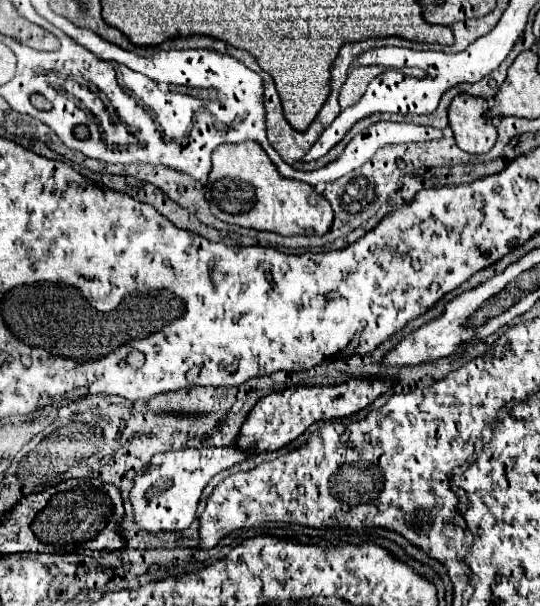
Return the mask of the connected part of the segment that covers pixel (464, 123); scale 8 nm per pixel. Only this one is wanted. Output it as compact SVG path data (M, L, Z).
M459 94L449 106L449 126L457 146L469 154L485 154L497 140L497 130L487 118L489 106L485 98Z

